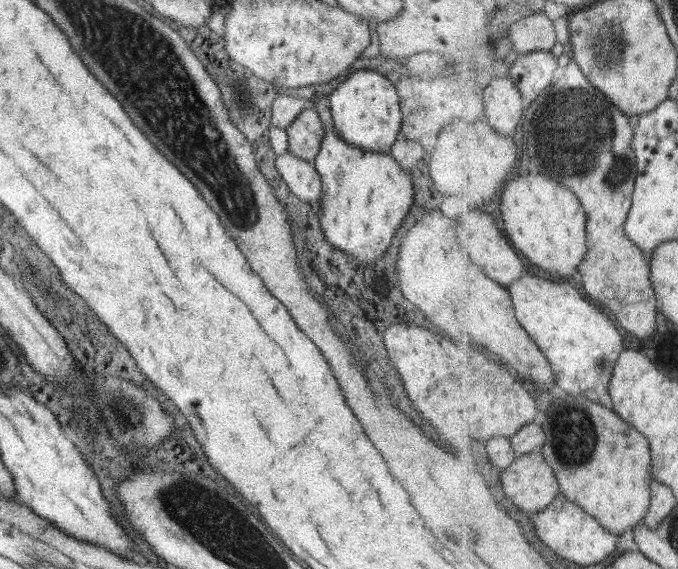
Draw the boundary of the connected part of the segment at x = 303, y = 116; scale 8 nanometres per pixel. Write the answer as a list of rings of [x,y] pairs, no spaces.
[[[314,109],[303,111],[286,130],[289,152],[302,160],[312,162],[320,152],[326,133],[317,111]]]

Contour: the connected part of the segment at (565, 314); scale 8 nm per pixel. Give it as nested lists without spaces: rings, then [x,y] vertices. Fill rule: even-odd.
[[[524,276],[510,286],[520,322],[538,340],[542,350],[558,368],[558,382],[568,393],[588,395],[598,403],[615,409],[611,393],[615,368],[626,350],[626,338],[608,313],[594,306],[572,284],[560,284],[540,276]]]

